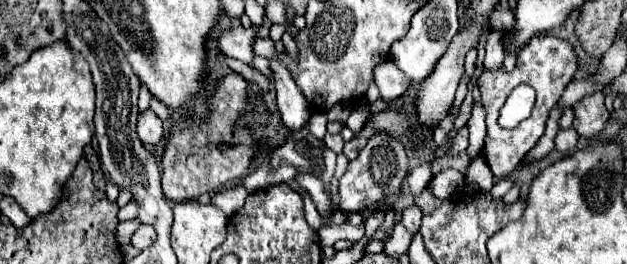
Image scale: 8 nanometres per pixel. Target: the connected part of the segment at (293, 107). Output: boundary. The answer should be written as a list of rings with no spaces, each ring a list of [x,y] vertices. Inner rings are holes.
[[[272,60],[272,72],[272,81],[276,88],[276,100],[278,100],[278,110],[282,116],[282,122],[292,132],[300,132],[312,116],[310,104],[306,102],[302,90],[296,85],[282,62]]]

